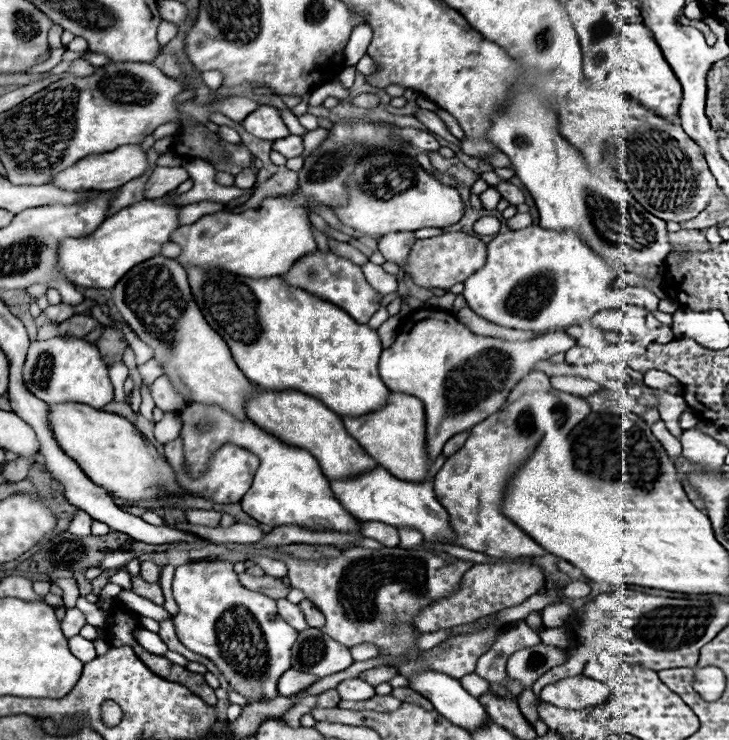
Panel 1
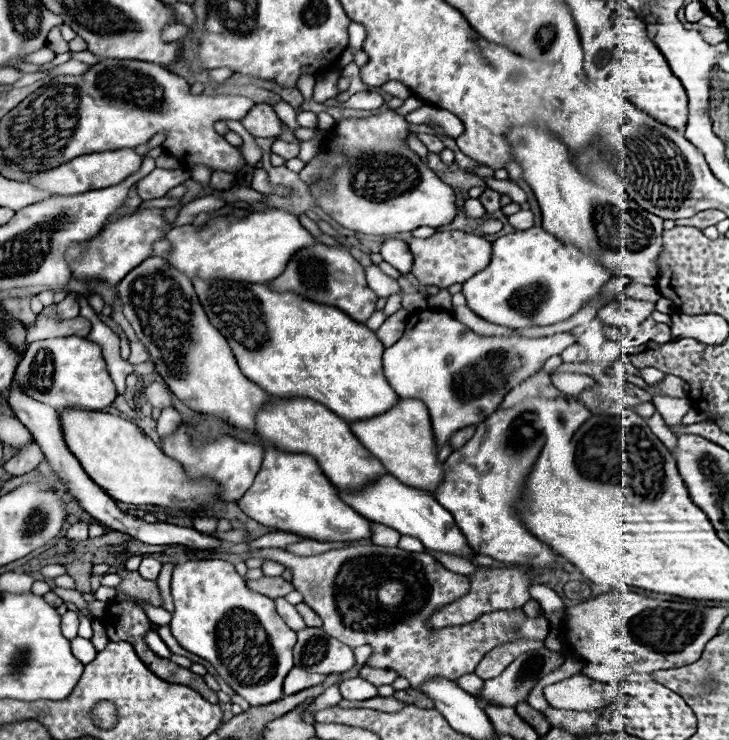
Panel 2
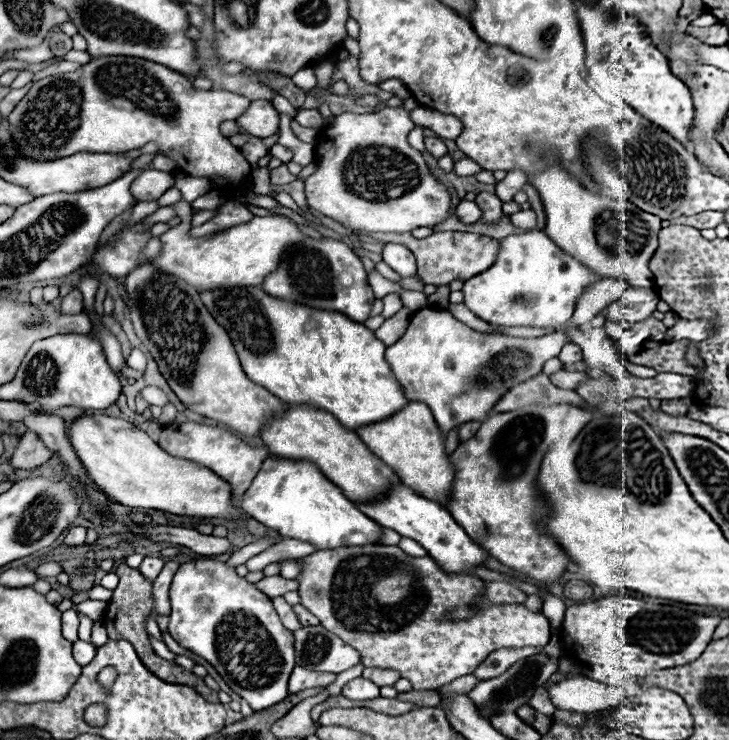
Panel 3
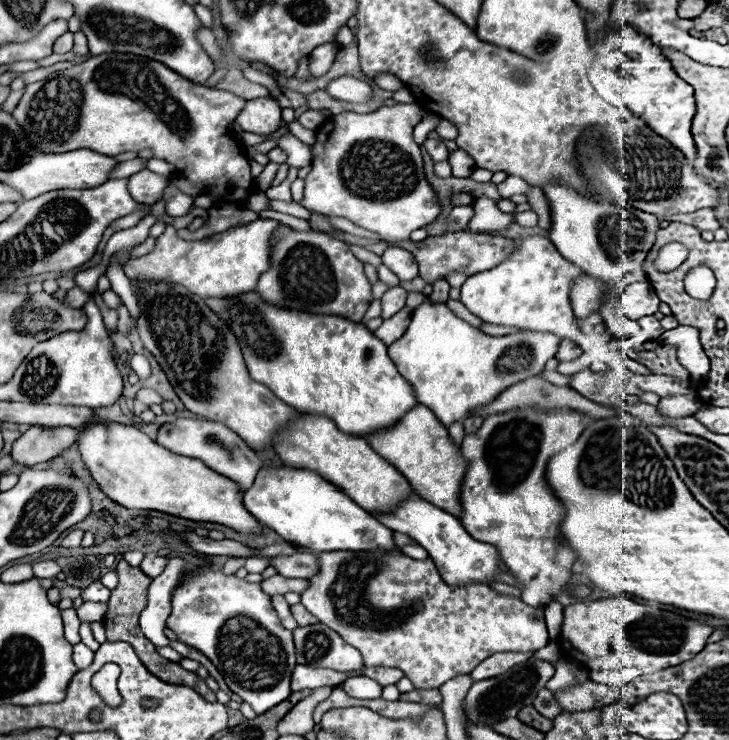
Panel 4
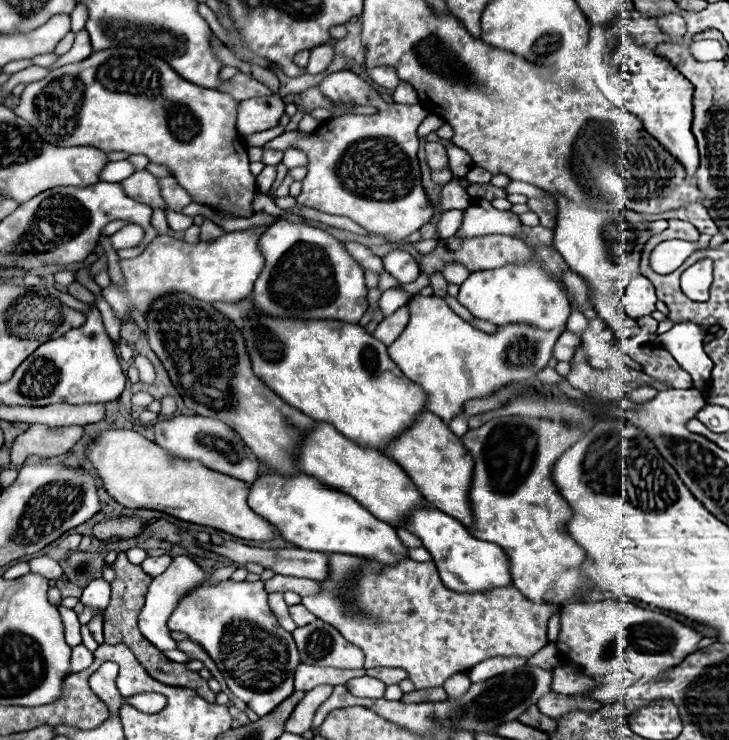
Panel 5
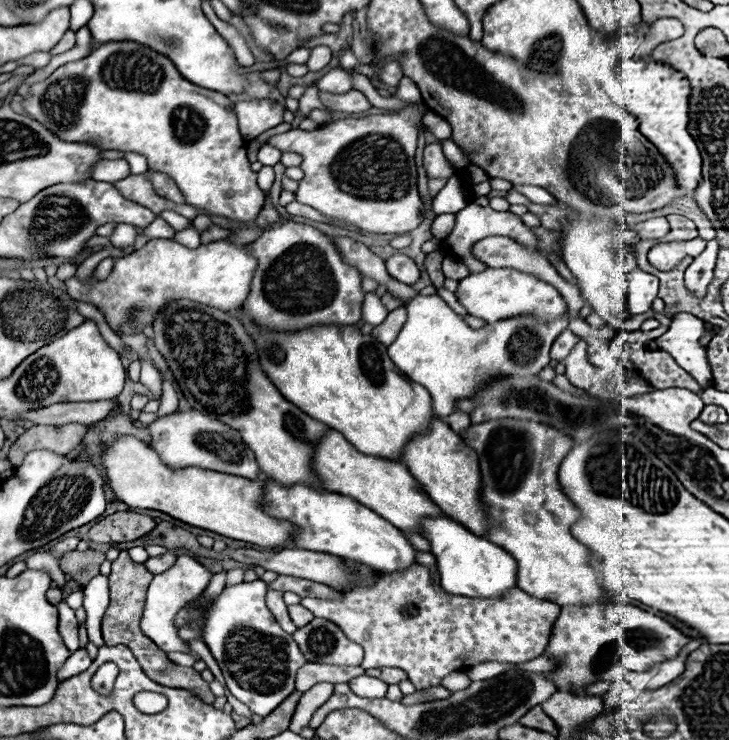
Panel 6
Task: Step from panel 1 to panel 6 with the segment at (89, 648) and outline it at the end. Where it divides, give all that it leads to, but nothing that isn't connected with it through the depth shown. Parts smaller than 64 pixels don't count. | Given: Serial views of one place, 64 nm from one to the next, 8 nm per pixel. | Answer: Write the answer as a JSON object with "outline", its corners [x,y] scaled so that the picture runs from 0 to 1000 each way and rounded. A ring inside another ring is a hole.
{"outline":[[[107,876],[107,878],[104,878],[104,881],[91,892],[91,897],[80,905],[80,919],[85,922],[88,916],[104,914],[104,911],[115,908],[123,897],[126,897],[126,892],[123,892],[123,886],[121,886],[118,876]]]}

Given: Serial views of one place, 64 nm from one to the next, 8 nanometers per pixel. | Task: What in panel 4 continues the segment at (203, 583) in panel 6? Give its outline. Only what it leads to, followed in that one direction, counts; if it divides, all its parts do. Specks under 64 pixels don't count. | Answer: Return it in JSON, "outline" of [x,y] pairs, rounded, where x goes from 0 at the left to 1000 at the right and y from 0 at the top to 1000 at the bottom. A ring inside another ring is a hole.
{"outline":[[[233,754],[225,773],[206,789],[203,819],[192,830],[192,849],[211,873],[230,873],[225,846],[233,832],[233,803],[255,768],[258,762],[250,754]]]}

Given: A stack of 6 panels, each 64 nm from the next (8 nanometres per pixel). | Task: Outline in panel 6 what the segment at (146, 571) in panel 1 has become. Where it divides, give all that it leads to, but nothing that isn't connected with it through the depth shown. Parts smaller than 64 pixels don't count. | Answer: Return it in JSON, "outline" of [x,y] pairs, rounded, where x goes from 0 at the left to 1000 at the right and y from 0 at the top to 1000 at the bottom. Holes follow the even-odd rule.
{"outline":[[[222,749],[222,751],[211,751],[211,754],[203,754],[200,759],[198,759],[198,765],[203,768],[203,773],[209,773],[209,776],[222,776],[225,770],[230,770],[236,762],[241,759],[241,751],[239,749]]]}

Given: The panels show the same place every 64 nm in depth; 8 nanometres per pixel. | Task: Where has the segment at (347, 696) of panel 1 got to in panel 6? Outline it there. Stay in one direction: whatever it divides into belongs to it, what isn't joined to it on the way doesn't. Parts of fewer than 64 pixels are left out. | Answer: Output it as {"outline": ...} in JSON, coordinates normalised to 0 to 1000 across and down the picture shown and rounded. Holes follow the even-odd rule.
{"outline":[[[491,914],[491,916],[483,916],[483,922],[477,922],[483,935],[488,941],[497,941],[497,943],[527,943],[529,941],[529,932],[532,932],[532,924],[519,919],[519,916],[510,916],[510,914]]]}

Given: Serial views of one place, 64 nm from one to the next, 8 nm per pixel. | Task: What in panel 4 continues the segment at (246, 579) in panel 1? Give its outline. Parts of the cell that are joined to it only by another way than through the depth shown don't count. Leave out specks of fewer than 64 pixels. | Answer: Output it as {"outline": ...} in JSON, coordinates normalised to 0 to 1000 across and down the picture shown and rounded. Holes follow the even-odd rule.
{"outline":[[[384,776],[373,778],[373,781],[365,781],[357,786],[359,797],[370,805],[379,805],[379,803],[392,803],[392,800],[417,800],[422,795],[422,784],[417,781],[390,781]]]}

